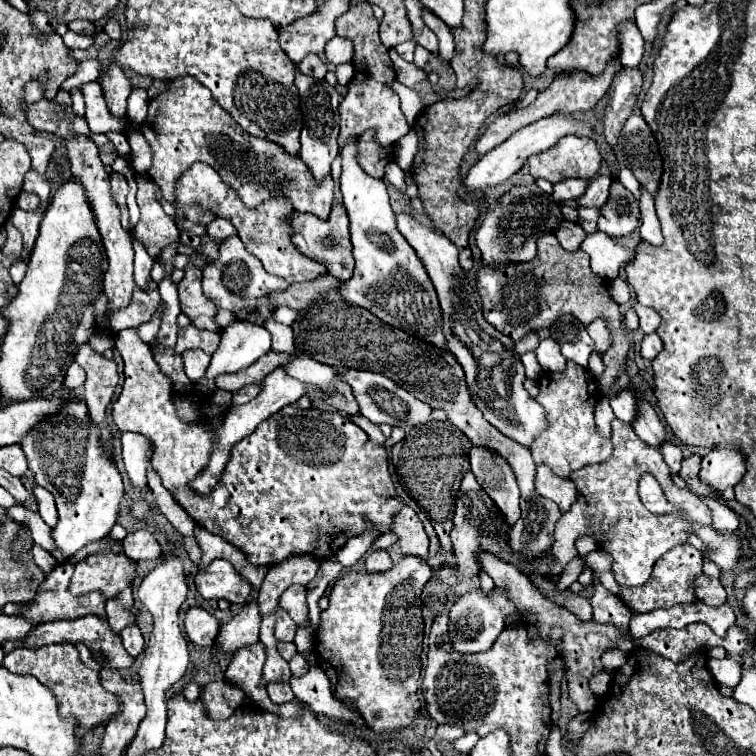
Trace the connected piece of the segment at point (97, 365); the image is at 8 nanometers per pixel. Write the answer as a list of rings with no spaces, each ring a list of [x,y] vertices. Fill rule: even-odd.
[[[88,342],[76,346],[74,360],[88,374],[88,380],[84,384],[84,400],[88,402],[88,410],[90,410],[94,422],[104,424],[104,426],[100,426],[100,430],[104,434],[104,444],[106,444],[108,450],[112,450],[112,446],[108,444],[112,434],[110,434],[110,428],[104,422],[104,414],[106,414],[106,406],[112,400],[114,388],[118,384],[116,362],[110,362],[102,354],[94,352],[94,348]]]

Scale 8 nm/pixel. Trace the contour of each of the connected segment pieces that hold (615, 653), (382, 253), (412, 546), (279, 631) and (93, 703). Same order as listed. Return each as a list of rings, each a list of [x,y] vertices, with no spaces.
[[[613,649],[606,651],[602,655],[601,662],[606,670],[612,671],[624,665],[627,661],[627,657],[628,654],[626,652]]]
[[[350,138],[342,146],[340,156],[340,190],[350,218],[350,236],[356,260],[354,276],[344,282],[344,286],[340,288],[340,296],[350,304],[370,310],[390,326],[400,326],[400,330],[408,330],[408,334],[416,334],[418,338],[424,338],[434,346],[446,348],[446,338],[440,326],[440,306],[436,290],[428,278],[424,264],[420,262],[408,240],[396,228],[386,184],[368,176],[358,164],[358,138]]]
[[[402,506],[402,510],[392,520],[392,532],[398,536],[398,544],[402,554],[416,554],[420,558],[428,556],[428,534],[418,518],[418,514],[410,506]]]
[[[280,606],[274,608],[274,618],[276,618],[276,626],[274,626],[274,636],[280,642],[292,642],[294,634],[296,634],[296,624],[294,620],[286,614],[286,610],[282,610]]]
[[[52,644],[52,646],[42,646],[38,650],[14,648],[10,654],[4,656],[2,666],[8,668],[10,672],[32,674],[44,686],[54,690],[54,694],[58,696],[58,702],[60,702],[60,712],[64,716],[68,716],[68,714],[76,716],[80,736],[84,736],[92,726],[108,722],[112,716],[115,716],[120,711],[117,697],[108,692],[108,690],[104,690],[100,686],[100,676],[82,664],[76,646]]]

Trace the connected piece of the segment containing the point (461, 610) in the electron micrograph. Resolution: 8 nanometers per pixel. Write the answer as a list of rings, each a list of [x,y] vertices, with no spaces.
[[[494,588],[492,598],[484,598],[484,592],[472,590],[470,594],[464,594],[458,598],[458,602],[450,610],[450,622],[448,622],[448,634],[452,640],[452,648],[460,654],[476,654],[476,652],[486,652],[492,648],[492,642],[504,628],[504,616],[514,614],[516,608],[512,602],[504,598],[504,590]]]

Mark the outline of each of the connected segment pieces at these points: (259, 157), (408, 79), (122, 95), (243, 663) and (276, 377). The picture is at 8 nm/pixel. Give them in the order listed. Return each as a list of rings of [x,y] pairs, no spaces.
[[[192,76],[172,80],[168,92],[150,100],[148,116],[142,122],[140,132],[152,150],[152,166],[148,174],[172,206],[176,206],[174,186],[180,176],[190,170],[192,164],[204,162],[222,176],[222,182],[236,190],[248,208],[256,208],[262,202],[280,196],[288,198],[298,212],[310,212],[318,218],[328,218],[330,214],[334,198],[332,176],[316,180],[300,156],[288,154],[282,146],[276,146],[270,140],[246,134],[234,118],[218,106],[210,90]]]
[[[394,48],[389,49],[389,56],[396,71],[397,80],[409,88],[427,79],[427,74],[418,69],[413,62],[405,61]]]
[[[108,66],[106,76],[102,80],[102,90],[104,90],[104,98],[106,98],[110,112],[116,116],[126,116],[126,98],[132,86],[124,70],[120,70],[118,66]]]
[[[262,642],[238,648],[232,656],[228,670],[226,670],[226,680],[238,684],[264,710],[276,712],[285,718],[298,716],[299,701],[297,699],[278,705],[268,698],[266,688],[262,684],[264,662],[266,662],[266,646]]]
[[[276,368],[272,374],[268,374],[268,376],[264,378],[264,388],[262,388],[262,392],[260,392],[254,400],[250,400],[248,404],[242,404],[242,406],[232,406],[232,408],[226,412],[224,424],[216,430],[216,446],[214,446],[210,464],[206,466],[206,470],[204,470],[196,480],[192,480],[192,490],[196,490],[198,494],[208,494],[210,488],[218,482],[218,478],[220,478],[226,462],[228,462],[230,448],[232,448],[238,440],[242,440],[244,436],[248,436],[262,420],[270,418],[270,416],[276,414],[280,408],[298,402],[298,400],[300,400],[302,396],[306,396],[306,394],[308,394],[306,386],[304,386],[300,380],[288,376],[284,368]]]

